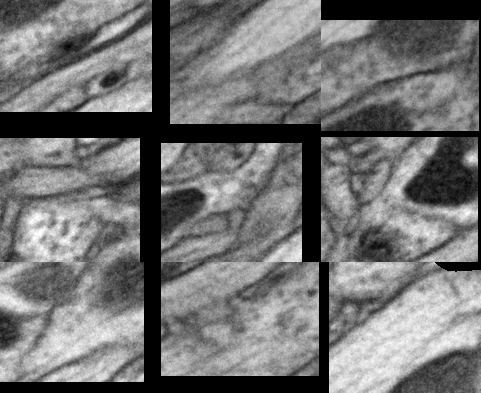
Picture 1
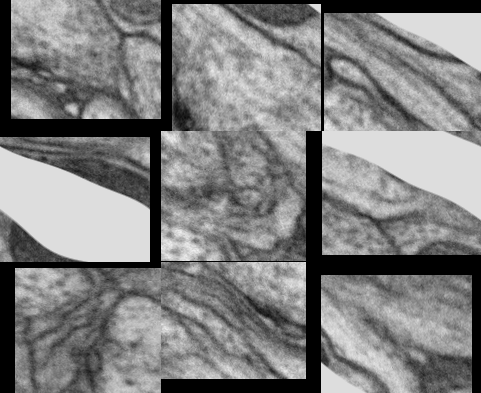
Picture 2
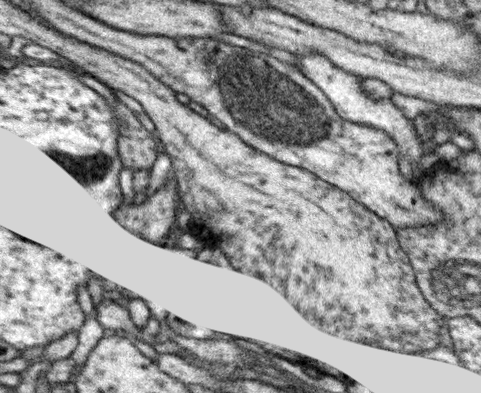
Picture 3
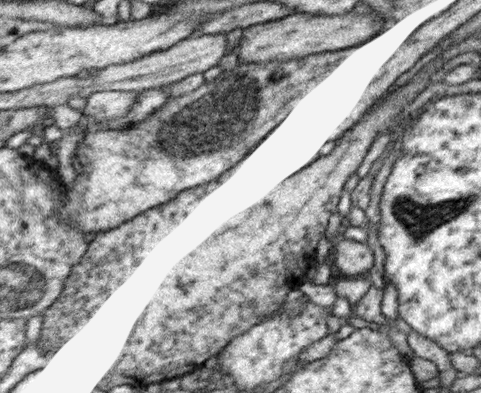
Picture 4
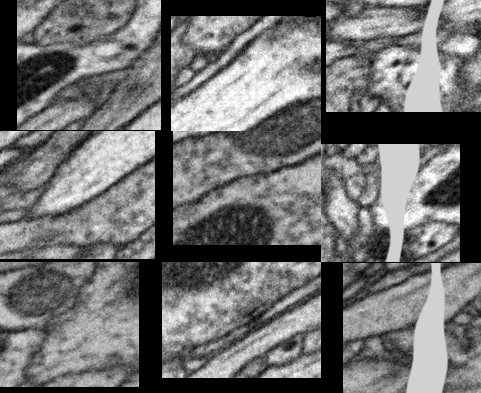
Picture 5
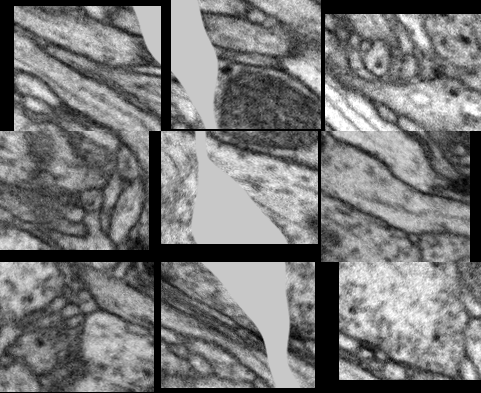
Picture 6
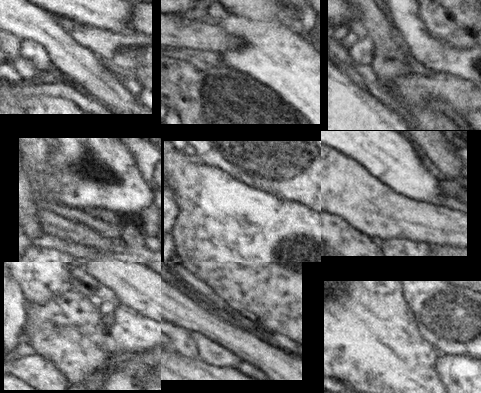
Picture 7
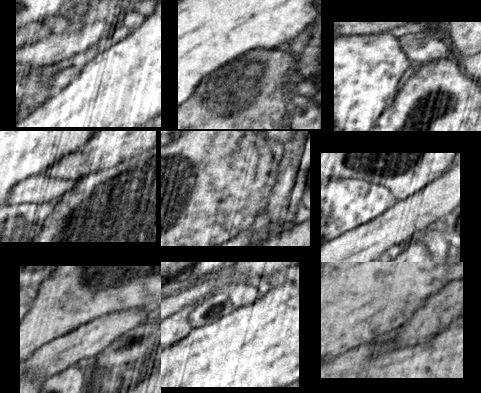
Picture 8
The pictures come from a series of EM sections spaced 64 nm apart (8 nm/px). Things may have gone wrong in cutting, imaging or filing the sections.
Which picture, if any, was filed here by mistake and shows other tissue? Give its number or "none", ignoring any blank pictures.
none

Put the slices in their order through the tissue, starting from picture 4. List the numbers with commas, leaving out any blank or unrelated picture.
4, 3, 2, 6, 7, 5, 1, 8

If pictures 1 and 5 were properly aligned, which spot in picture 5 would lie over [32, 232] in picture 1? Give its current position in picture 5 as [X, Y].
[386, 71]

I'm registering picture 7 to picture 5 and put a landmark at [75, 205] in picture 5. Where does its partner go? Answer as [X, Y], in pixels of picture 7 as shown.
[420, 200]

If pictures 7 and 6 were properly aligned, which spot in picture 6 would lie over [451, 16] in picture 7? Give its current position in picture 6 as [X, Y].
[460, 27]

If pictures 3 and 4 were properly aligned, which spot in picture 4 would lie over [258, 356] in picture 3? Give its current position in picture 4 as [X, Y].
[228, 355]

